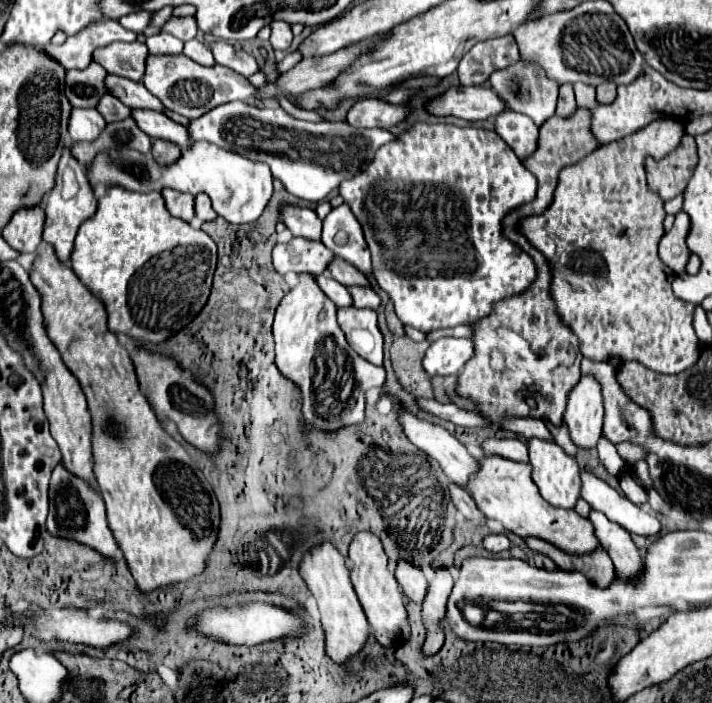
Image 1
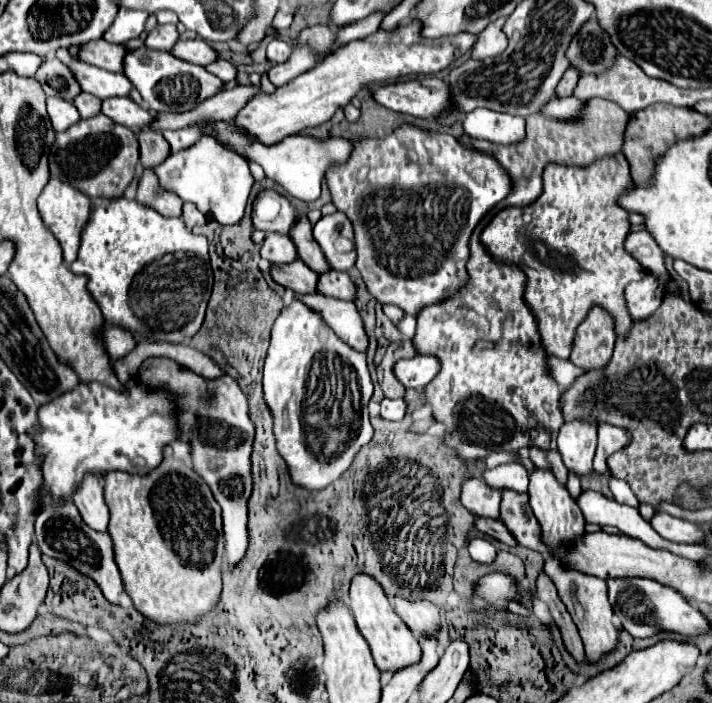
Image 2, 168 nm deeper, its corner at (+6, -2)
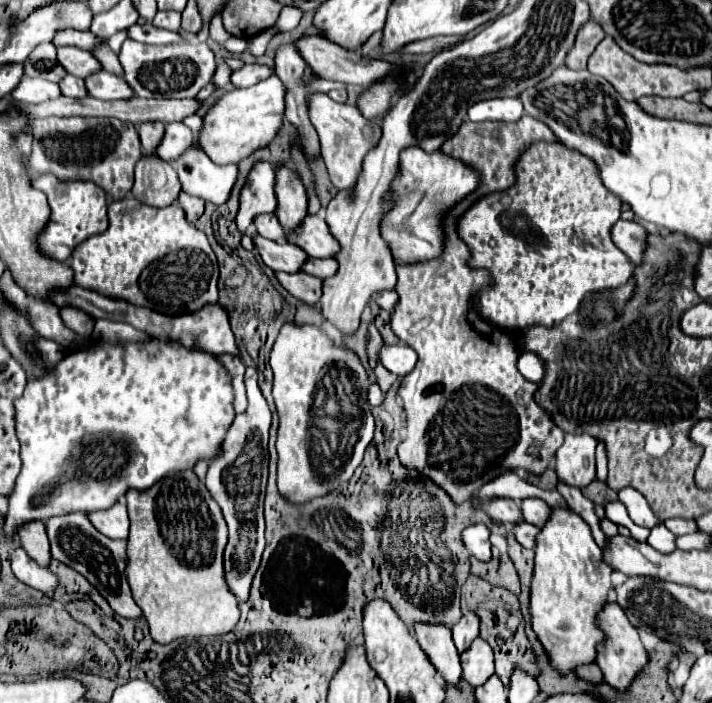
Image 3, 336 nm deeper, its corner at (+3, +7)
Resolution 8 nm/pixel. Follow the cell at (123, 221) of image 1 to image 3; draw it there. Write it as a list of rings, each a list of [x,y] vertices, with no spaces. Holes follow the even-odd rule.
[[[124,197],[108,205],[110,225],[106,231],[88,237],[78,249],[74,249],[70,267],[74,269],[76,285],[96,291],[100,295],[128,301],[136,307],[148,307],[162,315],[184,315],[202,309],[204,305],[218,301],[218,263],[208,243],[208,237],[186,221],[186,215],[178,203],[164,209],[150,207],[136,197]]]

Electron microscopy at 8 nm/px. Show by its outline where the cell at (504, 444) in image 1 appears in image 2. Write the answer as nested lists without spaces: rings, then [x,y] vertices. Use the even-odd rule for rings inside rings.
[[[509,462],[497,468],[491,468],[483,474],[483,480],[487,486],[495,490],[527,492],[527,486],[529,486],[529,474],[519,462]]]

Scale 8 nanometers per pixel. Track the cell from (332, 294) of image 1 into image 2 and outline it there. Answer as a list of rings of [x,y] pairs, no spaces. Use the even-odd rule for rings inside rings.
[[[297,260],[295,264],[271,266],[269,274],[277,284],[285,288],[293,288],[293,292],[297,294],[315,292],[317,278],[319,278],[311,268],[307,268],[307,264],[303,264],[303,260]]]

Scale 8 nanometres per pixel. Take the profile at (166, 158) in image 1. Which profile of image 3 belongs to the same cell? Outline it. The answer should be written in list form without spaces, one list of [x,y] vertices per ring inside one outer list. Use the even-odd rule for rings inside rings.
[[[142,123],[138,125],[138,135],[146,153],[154,153],[164,135],[164,123]]]

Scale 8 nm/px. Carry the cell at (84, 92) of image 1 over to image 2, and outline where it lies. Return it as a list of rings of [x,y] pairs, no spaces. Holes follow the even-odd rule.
[[[49,56],[43,60],[39,70],[35,72],[35,80],[39,80],[45,94],[59,96],[69,102],[81,92],[71,70],[63,62],[59,62],[55,56]]]

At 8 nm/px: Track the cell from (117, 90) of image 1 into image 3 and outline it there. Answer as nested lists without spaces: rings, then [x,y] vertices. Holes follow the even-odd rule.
[[[58,47],[58,61],[66,67],[70,75],[76,75],[80,79],[102,71],[102,63],[92,53],[78,47]]]

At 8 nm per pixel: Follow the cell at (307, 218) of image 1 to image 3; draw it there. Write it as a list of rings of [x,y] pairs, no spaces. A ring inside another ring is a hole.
[[[256,163],[240,193],[240,211],[236,223],[242,233],[254,221],[254,217],[264,213],[276,213],[278,199],[274,183],[274,167],[270,163]]]

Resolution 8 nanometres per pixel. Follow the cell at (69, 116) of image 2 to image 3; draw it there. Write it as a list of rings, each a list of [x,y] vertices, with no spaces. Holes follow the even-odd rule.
[[[22,77],[20,85],[12,91],[12,97],[22,103],[44,103],[58,99],[60,95],[62,93],[58,83],[50,83],[44,79],[30,79],[30,77]]]

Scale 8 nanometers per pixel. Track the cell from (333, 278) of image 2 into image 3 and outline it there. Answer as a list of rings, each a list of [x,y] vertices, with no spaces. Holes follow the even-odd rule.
[[[310,257],[302,269],[304,269],[308,275],[314,275],[314,277],[318,277],[318,279],[324,281],[324,279],[336,275],[336,271],[338,271],[338,261],[336,261],[334,257],[330,257],[330,259],[312,259],[312,257]]]

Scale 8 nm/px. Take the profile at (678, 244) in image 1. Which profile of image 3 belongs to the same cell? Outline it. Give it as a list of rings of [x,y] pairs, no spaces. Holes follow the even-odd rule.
[[[618,221],[612,229],[612,241],[618,249],[622,249],[634,263],[640,263],[646,251],[648,231],[644,225],[636,221]]]

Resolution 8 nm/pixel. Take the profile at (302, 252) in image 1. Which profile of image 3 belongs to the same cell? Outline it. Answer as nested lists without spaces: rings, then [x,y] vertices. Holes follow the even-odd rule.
[[[258,215],[258,219],[254,219],[258,235],[272,239],[272,241],[286,241],[288,235],[284,231],[284,227],[280,225],[280,221],[276,219],[276,215]]]

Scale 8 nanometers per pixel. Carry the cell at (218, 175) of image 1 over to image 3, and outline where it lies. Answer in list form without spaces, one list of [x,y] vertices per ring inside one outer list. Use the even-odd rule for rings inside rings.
[[[196,141],[176,159],[176,171],[184,193],[214,205],[230,199],[238,179],[238,163],[216,165]]]

